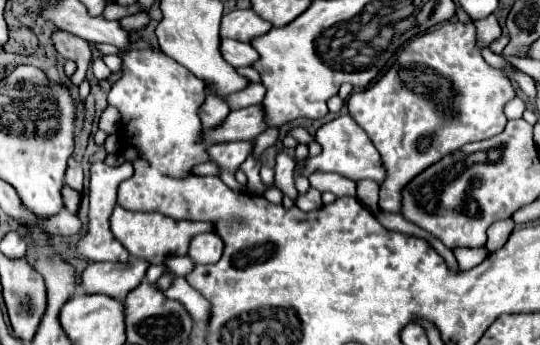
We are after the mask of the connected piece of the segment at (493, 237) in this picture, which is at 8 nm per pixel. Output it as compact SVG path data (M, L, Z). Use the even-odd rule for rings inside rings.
M503 219L503 221L493 223L493 225L487 229L487 243L485 243L485 249L487 249L489 253L501 249L501 247L505 245L505 241L509 239L513 227L515 227L513 219Z

